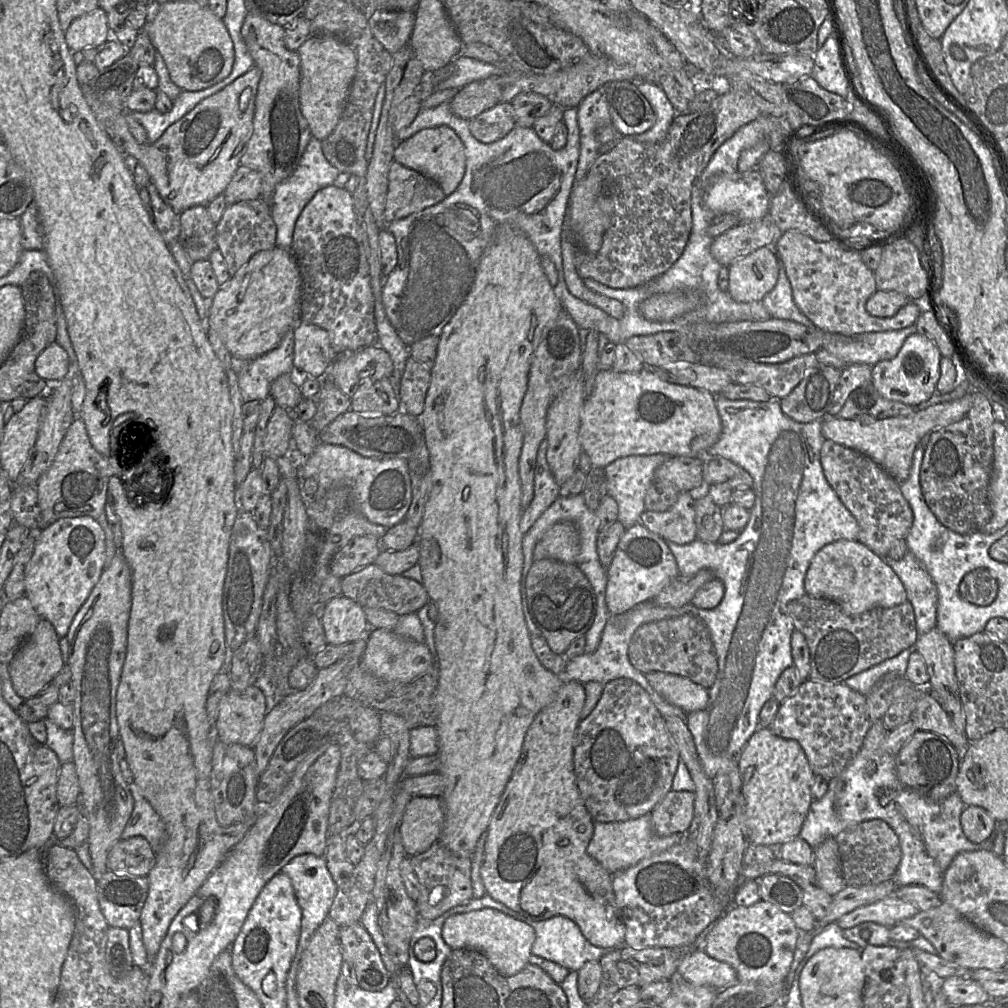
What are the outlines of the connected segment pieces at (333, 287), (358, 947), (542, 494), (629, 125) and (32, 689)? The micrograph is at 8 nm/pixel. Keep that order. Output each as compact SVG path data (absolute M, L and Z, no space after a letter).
M334 184L320 189L300 213L291 253L301 275L301 322L326 330L336 355L378 345L369 265L352 193Z
M361 921L341 926L340 944L342 959L353 965L361 988L381 991L389 984L391 974Z
M545 438L538 448L534 477L534 494L530 505L522 512L520 531L526 534L535 521L559 497L559 485L549 469L546 453L548 442Z
M610 81L602 89L608 101L611 124L619 136L636 136L653 127L656 116L640 92L638 82Z
M42 619L34 632L21 644L13 659L8 664L13 688L23 700L39 695L64 668L59 639L52 624Z

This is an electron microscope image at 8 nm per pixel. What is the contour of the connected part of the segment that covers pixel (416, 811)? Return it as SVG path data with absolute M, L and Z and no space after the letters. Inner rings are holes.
M411 797L399 828L406 856L418 855L429 849L439 839L444 819L441 797Z

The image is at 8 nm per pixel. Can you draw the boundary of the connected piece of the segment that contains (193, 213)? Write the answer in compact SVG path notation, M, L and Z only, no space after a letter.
M193 206L180 214L178 242L192 262L209 259L217 248L216 225L206 206Z

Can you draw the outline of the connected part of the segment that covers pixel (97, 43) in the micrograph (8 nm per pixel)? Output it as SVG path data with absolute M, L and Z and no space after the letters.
M98 7L74 19L64 34L72 51L89 47L101 48L111 37L107 13Z

